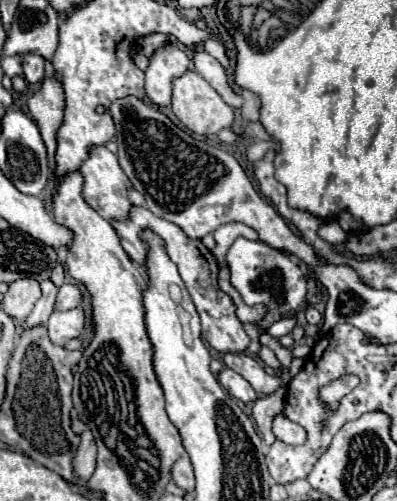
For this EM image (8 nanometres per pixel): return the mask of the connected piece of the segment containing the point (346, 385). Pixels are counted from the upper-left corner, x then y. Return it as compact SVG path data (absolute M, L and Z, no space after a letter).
M342 376L342 378L334 380L332 384L324 386L324 388L320 390L320 398L334 410L334 408L338 406L338 400L340 400L344 394L348 394L350 390L354 390L356 386L358 386L358 378L356 378L356 376Z

